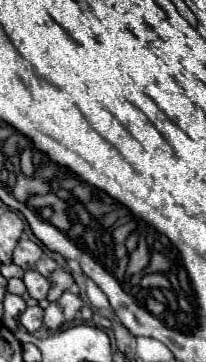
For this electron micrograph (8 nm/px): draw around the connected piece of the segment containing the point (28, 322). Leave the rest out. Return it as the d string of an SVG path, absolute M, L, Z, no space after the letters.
M36 305L36 307L28 307L28 309L20 315L20 325L22 325L26 331L34 333L36 329L42 327L42 315L44 315L44 311L42 311L38 305Z

